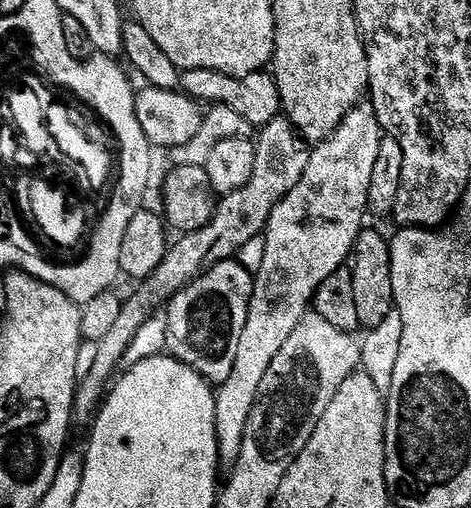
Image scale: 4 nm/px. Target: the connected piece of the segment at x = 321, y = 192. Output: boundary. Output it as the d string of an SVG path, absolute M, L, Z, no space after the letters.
M364 100L354 106L348 112L347 119L324 142L318 143L311 150L305 176L299 181L297 188L290 190L280 200L269 216L265 237L262 239L263 259L259 262L259 271L256 269L253 274L255 287L251 293L245 332L241 332L241 344L237 344L233 376L229 376L229 380L218 387L215 396L219 461L224 467L234 468L241 456L247 421L261 397L261 382L265 380L265 372L269 372L273 358L281 352L281 348L285 348L289 336L297 332L297 324L301 324L301 320L312 309L315 293L319 291L321 284L325 284L325 280L329 280L333 272L344 269L345 263L352 257L355 241L365 229L363 217L368 217L369 214L369 180L373 180L373 167L377 165L377 152L381 152L381 140L384 137L385 131L381 128L375 107L370 101Z

